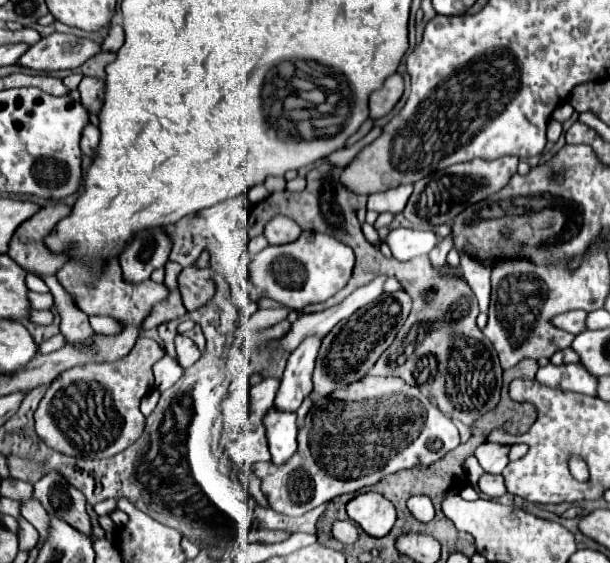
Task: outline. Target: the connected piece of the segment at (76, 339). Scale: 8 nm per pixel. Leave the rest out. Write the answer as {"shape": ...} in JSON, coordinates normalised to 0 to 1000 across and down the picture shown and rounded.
{"shape":[[[66,492],[77,503],[87,531],[90,531],[90,549],[100,563],[100,591],[107,595],[110,609],[143,609],[146,599],[152,595],[152,584],[146,577],[146,563],[143,556],[136,556],[120,528],[113,524],[113,517],[107,517],[107,510],[90,496],[90,492]]]}

